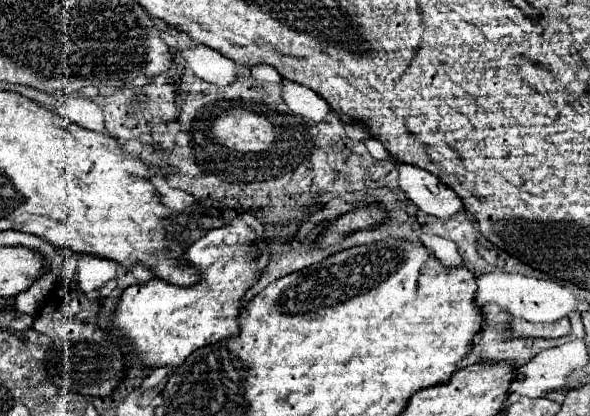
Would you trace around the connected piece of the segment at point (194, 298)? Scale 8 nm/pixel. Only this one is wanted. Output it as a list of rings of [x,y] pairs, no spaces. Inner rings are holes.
[[[242,219],[210,229],[204,237],[186,249],[190,265],[198,267],[202,279],[192,287],[176,287],[162,279],[128,287],[112,315],[114,327],[122,331],[130,345],[138,349],[140,359],[150,367],[176,367],[192,351],[228,339],[238,333],[238,315],[244,293],[260,279],[262,249],[258,243],[266,239]]]

